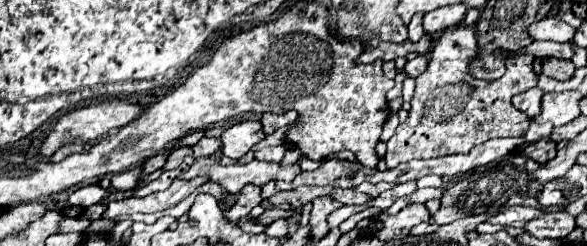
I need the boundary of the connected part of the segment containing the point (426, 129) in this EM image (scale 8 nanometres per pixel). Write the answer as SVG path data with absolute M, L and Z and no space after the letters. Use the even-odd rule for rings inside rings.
M466 26L448 28L436 40L430 52L430 62L424 74L416 78L416 90L408 120L402 122L394 136L388 140L384 162L388 168L396 168L400 162L412 158L436 158L446 154L466 154L474 146L490 138L524 136L530 120L512 106L512 96L536 86L538 76L532 68L530 54L506 58L506 74L496 82L476 80L466 70L466 60L472 56L472 44L476 38L466 34Z

